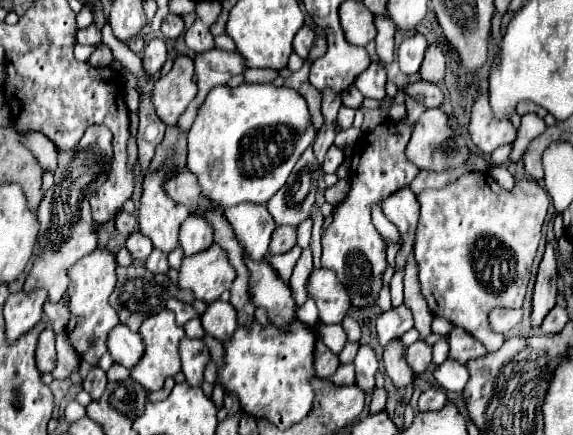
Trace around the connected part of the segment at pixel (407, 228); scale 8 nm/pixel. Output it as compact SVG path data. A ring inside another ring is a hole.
M410 188L398 190L396 194L384 198L382 202L382 210L386 214L386 218L398 228L400 238L402 238L402 248L396 256L395 270L404 270L406 260L412 252L412 244L414 244L414 234L416 234L416 224L418 224L418 214L420 214L420 204L416 194Z

